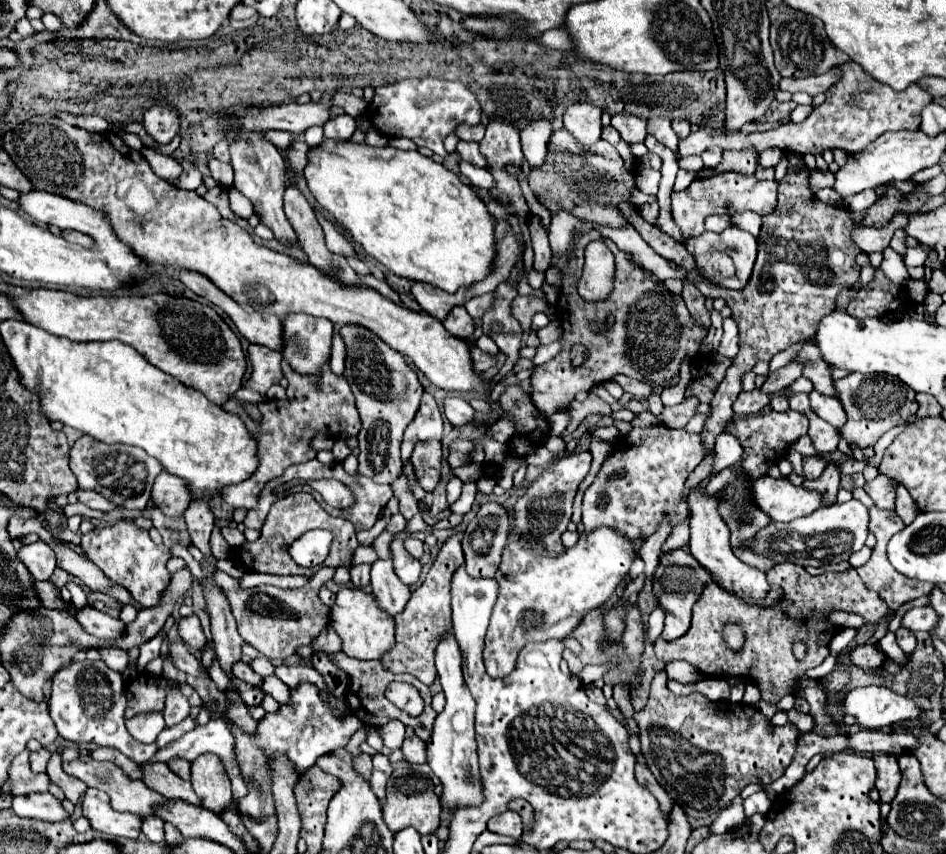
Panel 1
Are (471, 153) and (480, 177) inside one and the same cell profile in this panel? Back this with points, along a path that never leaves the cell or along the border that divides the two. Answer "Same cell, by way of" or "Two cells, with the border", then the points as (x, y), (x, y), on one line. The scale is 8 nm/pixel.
Two cells, with the border (461, 160), (467, 161), (468, 163), (471, 163), (472, 165), (481, 168), (487, 168)

